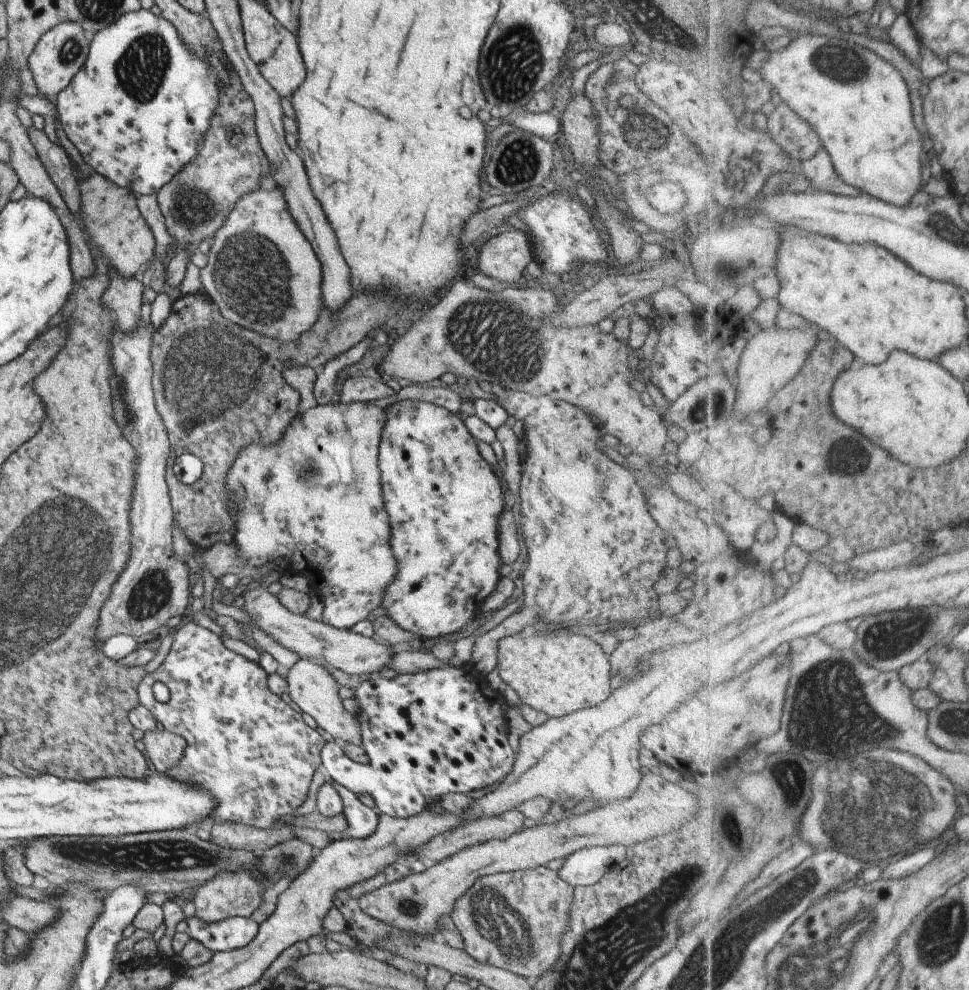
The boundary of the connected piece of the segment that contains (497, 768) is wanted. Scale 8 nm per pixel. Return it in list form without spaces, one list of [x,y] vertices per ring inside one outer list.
[[[446,663],[440,668],[432,668],[430,670],[418,671],[414,673],[400,673],[393,678],[378,678],[375,677],[370,680],[366,680],[358,684],[356,688],[354,698],[358,702],[359,711],[357,712],[357,719],[360,722],[361,736],[363,746],[367,752],[369,762],[368,764],[360,764],[360,762],[354,762],[351,758],[348,758],[341,748],[341,743],[336,741],[325,742],[322,751],[320,752],[321,765],[326,772],[328,778],[338,782],[342,786],[345,786],[348,790],[354,792],[354,794],[368,794],[372,800],[374,800],[378,810],[381,814],[387,814],[394,818],[408,818],[408,816],[416,816],[423,810],[426,810],[428,805],[437,804],[444,794],[449,792],[474,792],[474,790],[482,790],[496,784],[496,782],[502,782],[506,776],[510,774],[515,761],[515,752],[512,750],[508,742],[509,724],[505,716],[498,698],[491,699],[489,690],[484,690],[479,686],[479,682],[475,680],[472,674],[466,674],[464,667],[456,668],[451,667]]]

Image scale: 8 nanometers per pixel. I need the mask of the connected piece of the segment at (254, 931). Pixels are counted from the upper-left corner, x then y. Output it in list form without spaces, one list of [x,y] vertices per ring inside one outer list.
[[[232,917],[220,922],[220,950],[215,952],[226,952],[222,950],[236,950],[250,944],[251,940],[256,938],[259,931],[259,924],[252,917]]]

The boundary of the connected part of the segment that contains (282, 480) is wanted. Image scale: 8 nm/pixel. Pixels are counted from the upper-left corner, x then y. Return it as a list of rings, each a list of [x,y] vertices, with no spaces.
[[[339,402],[318,404],[297,417],[286,426],[286,430],[282,432],[282,438],[276,444],[270,444],[270,446],[248,444],[240,450],[240,454],[230,466],[224,484],[226,484],[226,492],[228,492],[228,500],[230,500],[228,508],[236,514],[235,536],[231,544],[236,547],[238,560],[244,560],[252,566],[259,567],[268,562],[275,562],[279,556],[288,557],[288,565],[283,573],[303,575],[317,585],[317,592],[322,596],[321,600],[324,603],[323,622],[339,629],[352,628],[357,622],[368,618],[372,610],[376,610],[378,606],[382,605],[382,592],[386,590],[386,586],[390,586],[394,582],[396,572],[398,572],[398,560],[394,558],[392,548],[390,548],[390,532],[392,532],[390,520],[388,520],[388,514],[386,514],[382,488],[380,488],[379,444],[382,440],[383,428],[386,426],[386,409],[371,402],[350,404]]]

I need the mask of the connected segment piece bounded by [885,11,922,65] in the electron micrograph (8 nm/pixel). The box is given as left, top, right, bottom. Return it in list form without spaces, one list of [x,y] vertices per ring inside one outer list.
[[[906,11],[900,14],[895,23],[885,33],[892,44],[902,50],[915,65],[922,62],[918,32]]]

